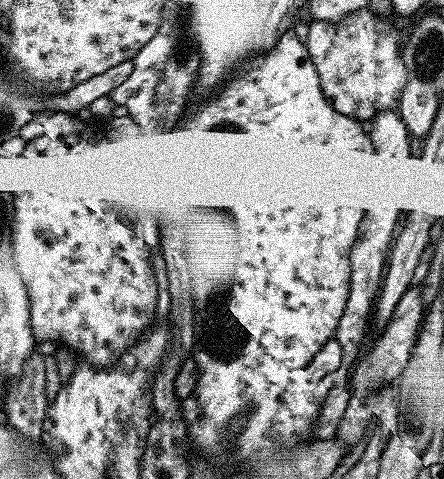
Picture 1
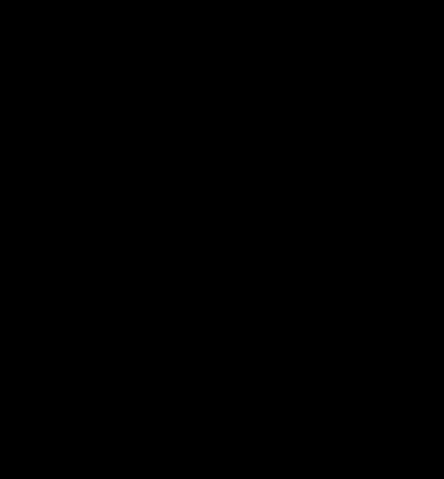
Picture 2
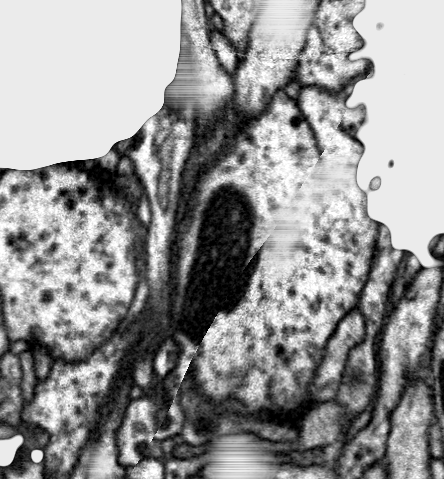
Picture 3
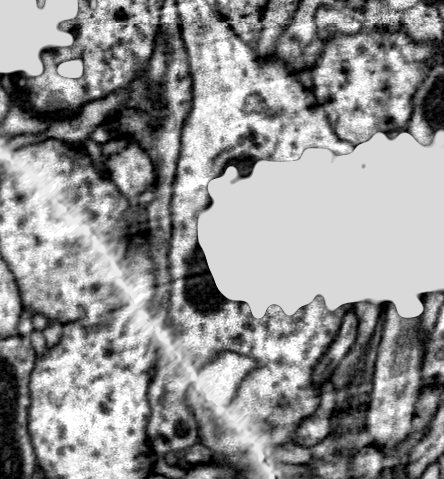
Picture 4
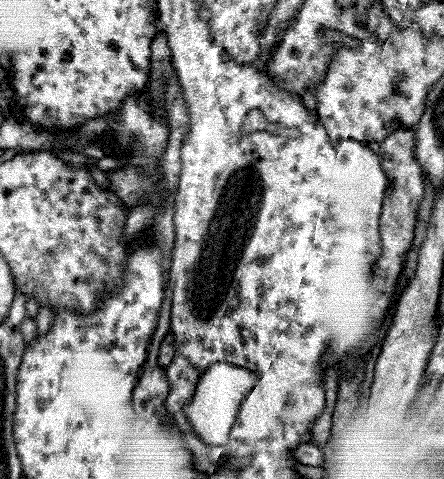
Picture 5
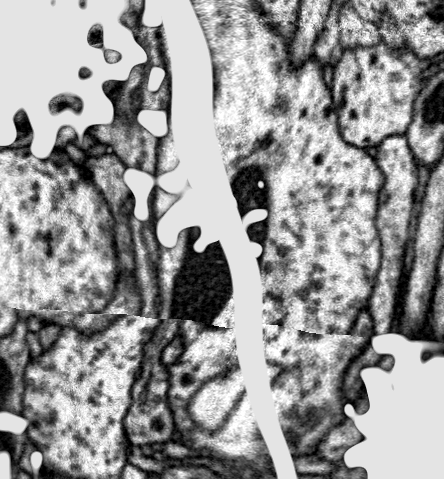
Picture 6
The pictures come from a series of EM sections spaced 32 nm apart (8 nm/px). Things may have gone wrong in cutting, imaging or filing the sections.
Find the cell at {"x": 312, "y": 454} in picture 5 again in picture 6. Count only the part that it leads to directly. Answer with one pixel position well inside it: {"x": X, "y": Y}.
{"x": 303, "y": 465}

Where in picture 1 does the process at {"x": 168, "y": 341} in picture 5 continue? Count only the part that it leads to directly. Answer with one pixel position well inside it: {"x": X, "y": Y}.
{"x": 186, "y": 380}

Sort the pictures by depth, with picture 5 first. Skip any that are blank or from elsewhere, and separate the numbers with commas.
5, 4, 6, 1, 3

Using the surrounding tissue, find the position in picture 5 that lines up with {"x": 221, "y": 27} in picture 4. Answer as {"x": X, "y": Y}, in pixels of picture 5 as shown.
{"x": 215, "y": 52}

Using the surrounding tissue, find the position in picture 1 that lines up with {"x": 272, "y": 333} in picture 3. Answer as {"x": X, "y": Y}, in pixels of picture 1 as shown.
{"x": 273, "y": 385}

